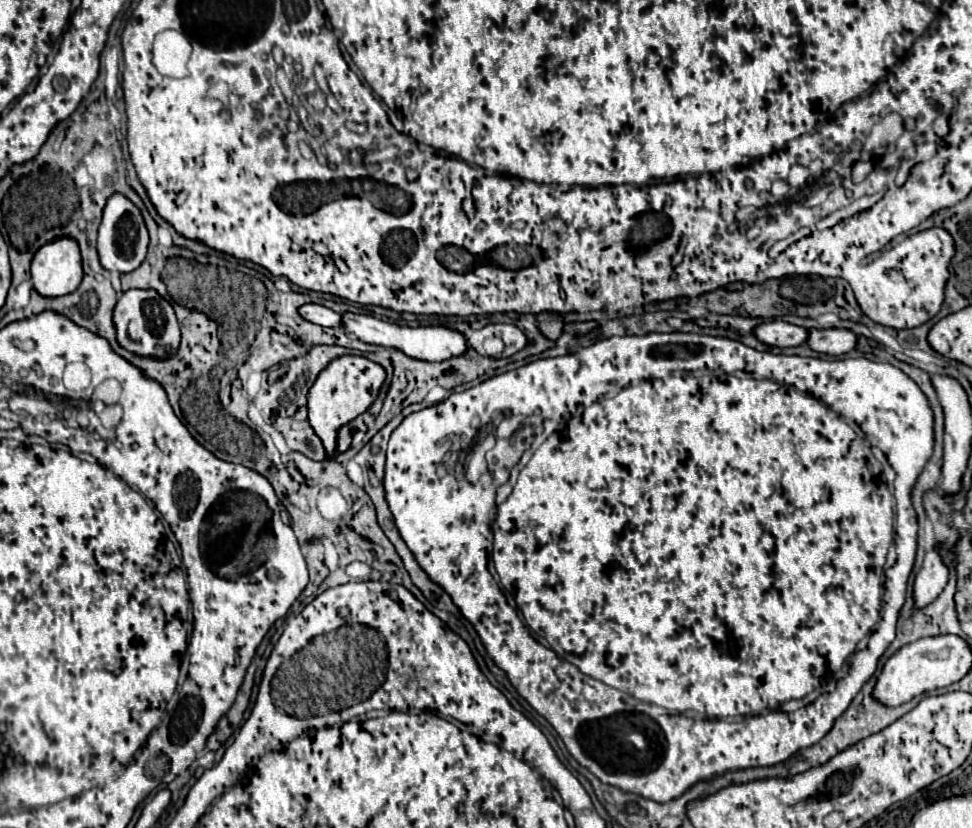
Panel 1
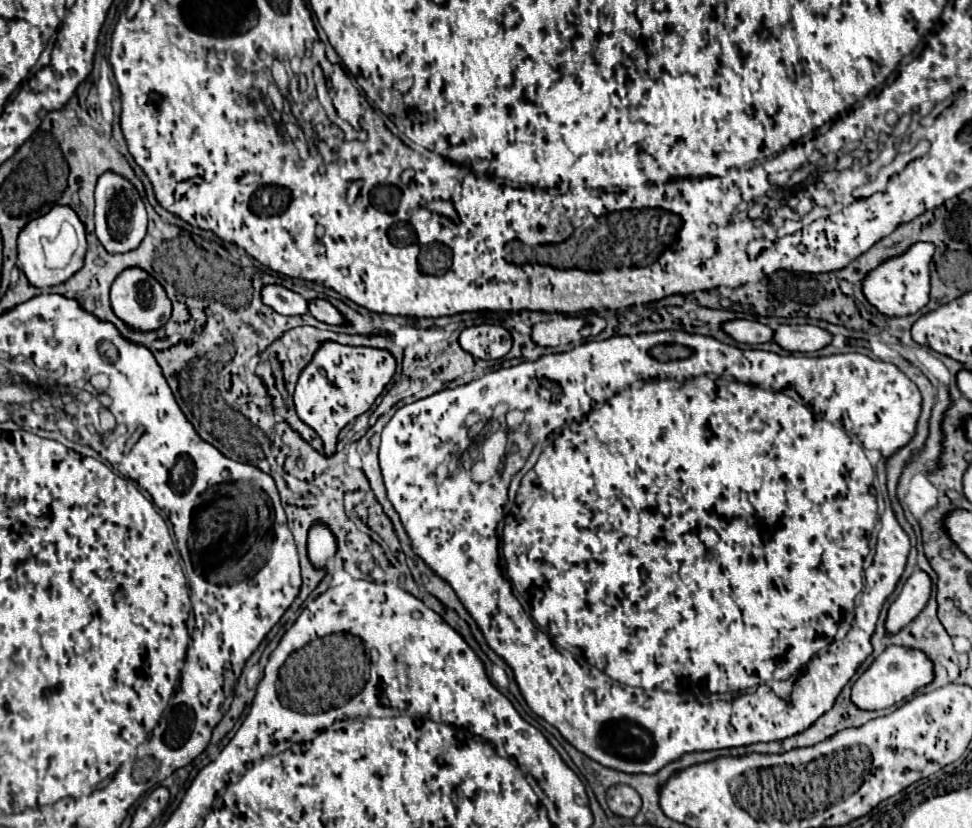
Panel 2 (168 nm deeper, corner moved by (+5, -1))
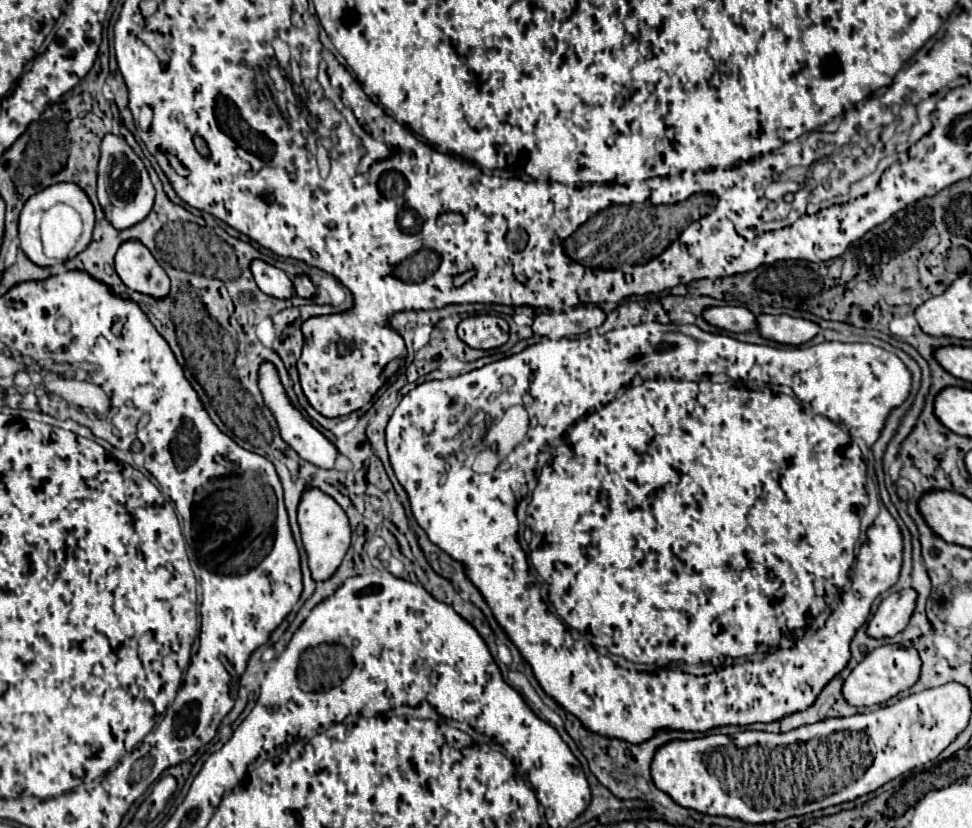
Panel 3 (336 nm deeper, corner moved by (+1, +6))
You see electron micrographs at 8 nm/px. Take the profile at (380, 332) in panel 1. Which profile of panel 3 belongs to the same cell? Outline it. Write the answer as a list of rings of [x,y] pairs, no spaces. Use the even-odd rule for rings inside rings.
[[[299,275],[299,277],[295,277],[293,283],[295,283],[295,293],[297,293],[299,297],[303,297],[303,299],[311,299],[311,297],[317,295],[317,289],[315,289],[315,285],[311,283],[309,277]]]

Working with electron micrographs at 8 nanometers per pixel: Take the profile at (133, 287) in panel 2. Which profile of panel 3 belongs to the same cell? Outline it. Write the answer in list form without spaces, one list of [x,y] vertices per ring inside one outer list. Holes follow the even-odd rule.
[[[127,241],[115,255],[115,271],[121,281],[143,295],[165,299],[169,295],[169,277],[155,257],[137,241]]]

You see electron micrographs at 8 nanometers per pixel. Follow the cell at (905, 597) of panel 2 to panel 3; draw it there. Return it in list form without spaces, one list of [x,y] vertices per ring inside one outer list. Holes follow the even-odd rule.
[[[907,587],[899,593],[885,597],[877,613],[869,621],[867,633],[875,639],[895,637],[911,621],[911,615],[915,611],[915,601],[917,601],[917,591],[913,587]]]

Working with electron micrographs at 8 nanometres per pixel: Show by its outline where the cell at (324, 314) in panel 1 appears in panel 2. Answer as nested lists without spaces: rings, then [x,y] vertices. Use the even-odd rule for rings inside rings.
[[[267,284],[261,290],[261,300],[263,304],[271,306],[275,312],[285,314],[285,316],[297,316],[297,314],[307,314],[307,302],[303,296],[297,292],[281,286],[281,284]]]

